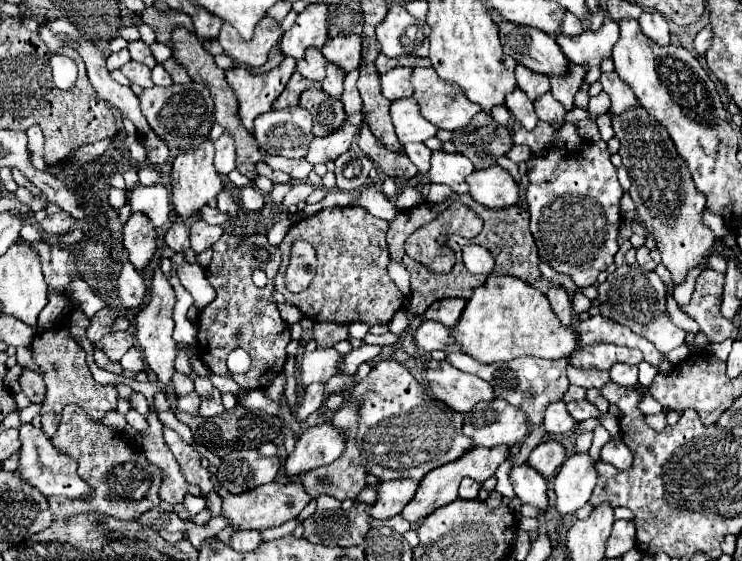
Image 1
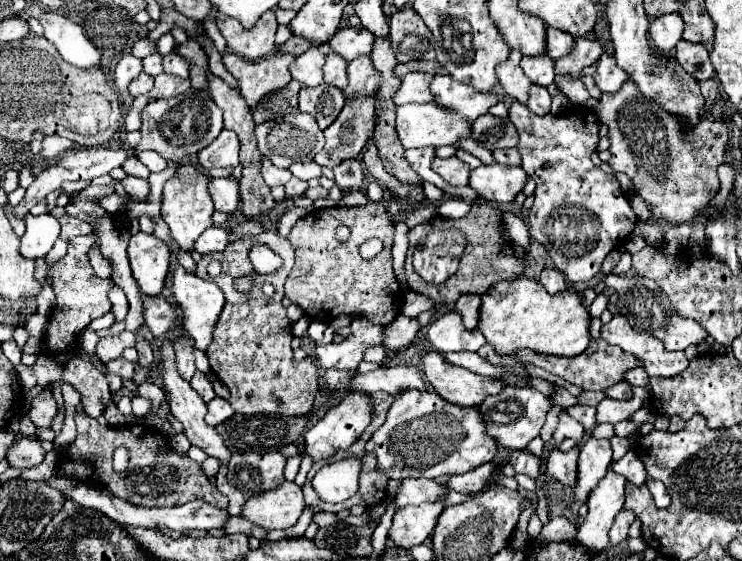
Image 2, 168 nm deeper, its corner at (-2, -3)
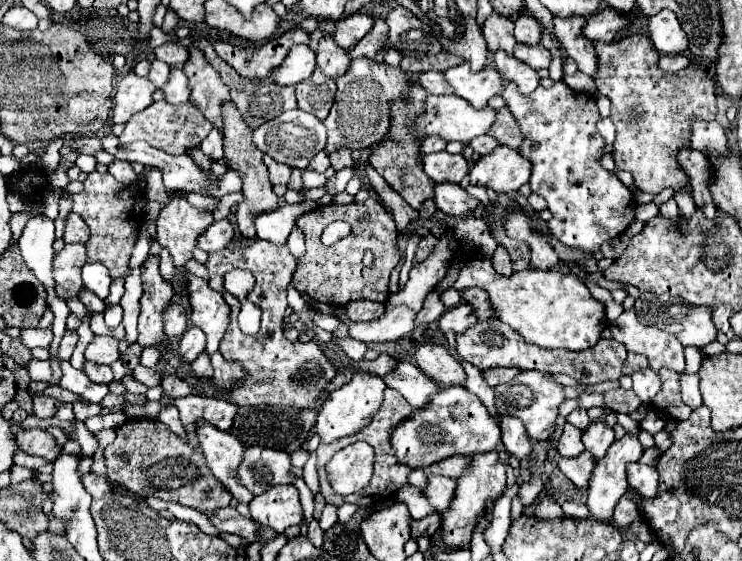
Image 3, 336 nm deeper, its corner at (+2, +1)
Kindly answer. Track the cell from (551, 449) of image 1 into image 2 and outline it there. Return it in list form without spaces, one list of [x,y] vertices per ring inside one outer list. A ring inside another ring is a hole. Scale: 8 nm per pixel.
[[[573,447],[567,453],[561,453],[559,449],[551,449],[547,457],[547,471],[563,485],[573,487],[577,481],[577,459],[579,459],[579,447]]]

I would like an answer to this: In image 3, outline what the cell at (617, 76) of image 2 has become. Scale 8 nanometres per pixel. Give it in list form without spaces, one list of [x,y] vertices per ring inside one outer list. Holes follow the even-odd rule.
[[[555,17],[553,23],[555,23],[555,35],[559,37],[563,47],[567,49],[569,57],[575,59],[579,71],[595,77],[595,71],[599,69],[599,57],[597,57],[595,47],[591,45],[591,41],[587,41],[581,35],[585,19],[581,19],[581,17],[559,19],[559,17]]]

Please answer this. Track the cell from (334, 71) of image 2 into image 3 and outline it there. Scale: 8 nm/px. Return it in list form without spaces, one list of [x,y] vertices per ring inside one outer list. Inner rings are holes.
[[[325,35],[319,41],[319,49],[317,49],[317,67],[323,71],[323,75],[337,79],[339,75],[343,75],[349,67],[349,57],[347,53],[335,45],[331,35]]]

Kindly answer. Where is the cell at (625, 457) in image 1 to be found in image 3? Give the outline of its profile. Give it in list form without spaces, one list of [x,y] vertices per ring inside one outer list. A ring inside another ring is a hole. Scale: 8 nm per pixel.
[[[629,463],[627,465],[627,479],[633,489],[637,489],[645,497],[655,497],[657,493],[657,471],[655,467],[641,465],[641,463]]]

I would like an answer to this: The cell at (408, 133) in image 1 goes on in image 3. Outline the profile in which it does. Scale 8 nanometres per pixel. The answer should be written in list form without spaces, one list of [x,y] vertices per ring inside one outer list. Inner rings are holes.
[[[429,95],[425,101],[425,111],[421,117],[415,119],[415,135],[427,137],[427,135],[439,135],[445,141],[461,141],[469,143],[477,135],[485,135],[495,119],[495,109],[473,109],[465,99],[459,99],[457,95]]]

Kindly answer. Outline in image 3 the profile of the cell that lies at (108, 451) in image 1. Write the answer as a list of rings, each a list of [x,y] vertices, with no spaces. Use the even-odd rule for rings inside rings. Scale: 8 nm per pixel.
[[[129,419],[117,427],[117,439],[105,447],[105,461],[111,483],[125,487],[139,497],[157,497],[181,503],[201,513],[225,507],[231,501],[225,487],[211,475],[201,449],[193,449],[189,443],[181,441],[165,423],[157,419]],[[123,451],[129,457],[129,465],[123,465],[119,459],[119,453]]]

